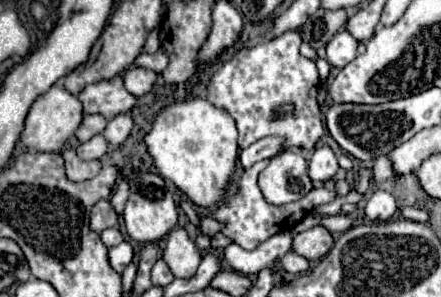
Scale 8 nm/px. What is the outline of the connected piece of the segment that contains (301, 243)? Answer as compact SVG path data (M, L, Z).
M315 225L315 227L307 229L307 231L295 233L291 251L295 251L297 255L301 255L301 257L305 257L309 261L315 261L315 259L325 257L327 251L331 249L331 245L333 245L331 233L323 225Z

